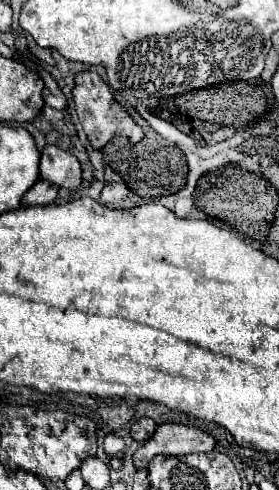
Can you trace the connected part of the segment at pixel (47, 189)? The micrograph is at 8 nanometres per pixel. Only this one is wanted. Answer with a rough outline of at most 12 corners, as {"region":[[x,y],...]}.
{"region":[[38,180],[24,196],[22,204],[54,202],[58,186]]}

